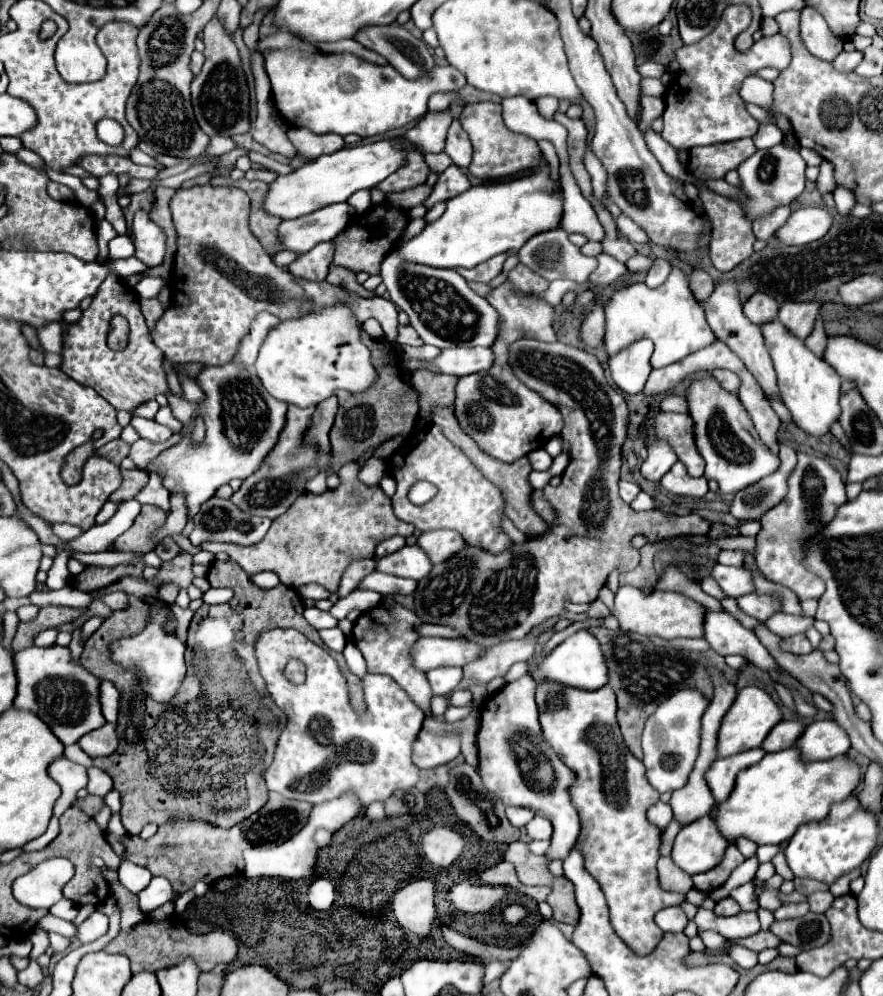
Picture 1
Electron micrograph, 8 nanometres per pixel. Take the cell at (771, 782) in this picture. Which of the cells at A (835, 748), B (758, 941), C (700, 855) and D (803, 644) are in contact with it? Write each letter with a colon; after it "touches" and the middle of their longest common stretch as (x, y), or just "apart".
A: touches (814, 760)
B: apart
C: touches (719, 831)
D: apart

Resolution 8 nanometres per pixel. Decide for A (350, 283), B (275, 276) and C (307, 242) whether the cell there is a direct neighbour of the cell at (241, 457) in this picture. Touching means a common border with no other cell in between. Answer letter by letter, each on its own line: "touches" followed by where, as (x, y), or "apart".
A: apart
B: touches (220, 364)
C: apart

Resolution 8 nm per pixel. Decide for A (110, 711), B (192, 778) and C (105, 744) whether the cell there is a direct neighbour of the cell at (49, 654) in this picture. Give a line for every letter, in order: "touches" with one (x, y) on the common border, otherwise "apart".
A: touches (99, 702)
B: touches (89, 671)
C: touches (91, 730)

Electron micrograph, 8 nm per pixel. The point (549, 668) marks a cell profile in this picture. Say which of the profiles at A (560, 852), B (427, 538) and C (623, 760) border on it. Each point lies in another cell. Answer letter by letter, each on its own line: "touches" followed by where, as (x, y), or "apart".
A: touches (532, 678)
B: apart
C: touches (574, 687)

